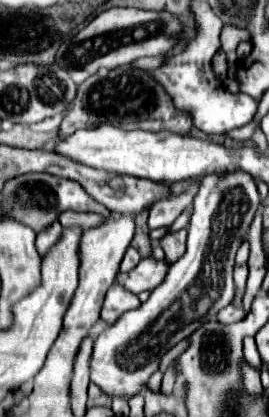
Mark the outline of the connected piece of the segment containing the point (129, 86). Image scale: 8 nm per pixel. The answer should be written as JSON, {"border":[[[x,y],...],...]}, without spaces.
{"border":[[[124,65],[108,71],[106,75],[92,75],[82,85],[78,85],[74,105],[66,111],[60,123],[58,139],[72,135],[76,129],[94,129],[104,123],[116,125],[124,131],[168,129],[172,133],[190,133],[192,115],[176,109],[172,97],[168,97],[166,89],[148,71],[134,65]]]}

